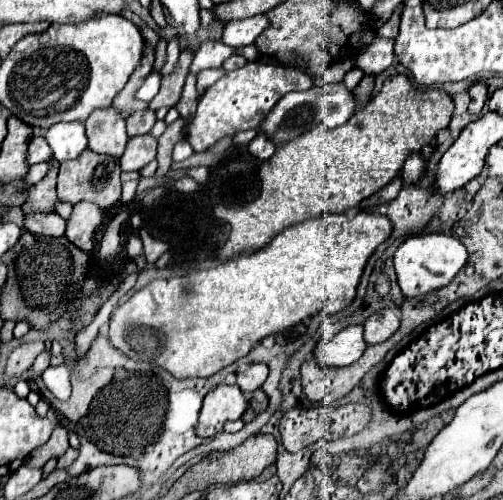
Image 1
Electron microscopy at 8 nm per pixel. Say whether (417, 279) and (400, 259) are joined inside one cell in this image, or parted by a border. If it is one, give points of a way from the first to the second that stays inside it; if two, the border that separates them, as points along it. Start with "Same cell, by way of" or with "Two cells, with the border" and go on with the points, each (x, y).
Same cell, by way of (408, 271)

